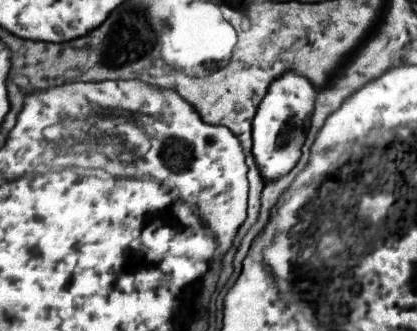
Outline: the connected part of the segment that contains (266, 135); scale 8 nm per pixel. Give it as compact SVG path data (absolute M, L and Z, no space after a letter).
M285 72L271 82L265 98L261 100L253 118L253 154L265 180L275 180L287 174L301 156L303 136L297 136L301 128L309 128L313 114L317 88L297 72Z

